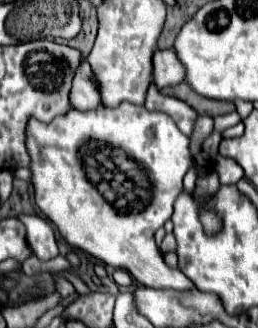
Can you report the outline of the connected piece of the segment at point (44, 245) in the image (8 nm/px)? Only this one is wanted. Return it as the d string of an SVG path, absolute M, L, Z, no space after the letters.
M22 215L20 221L26 225L28 243L30 243L32 251L38 255L38 259L48 261L48 259L59 255L55 231L46 219Z

